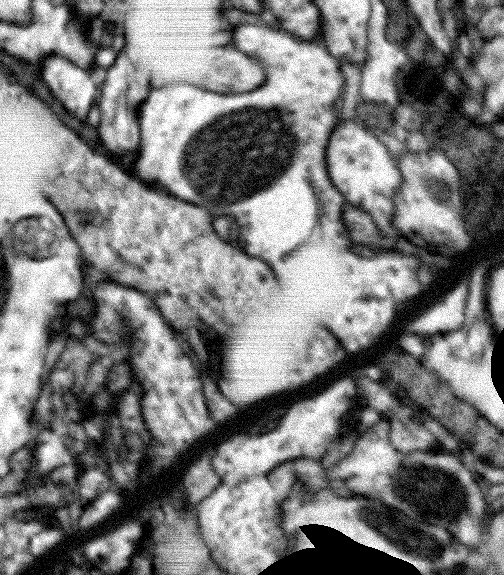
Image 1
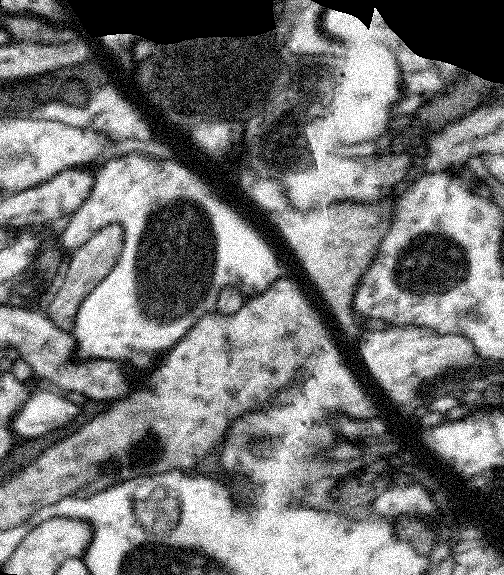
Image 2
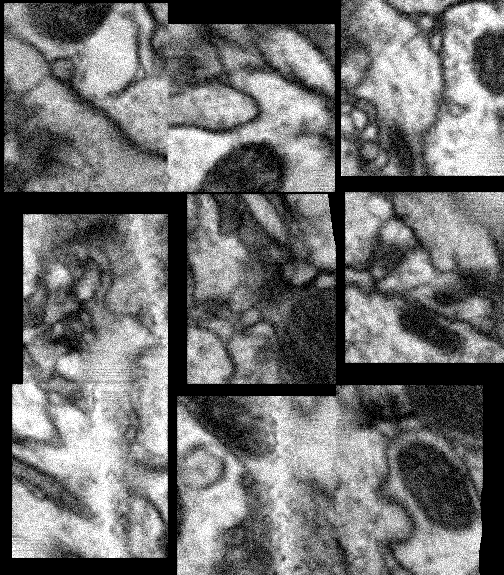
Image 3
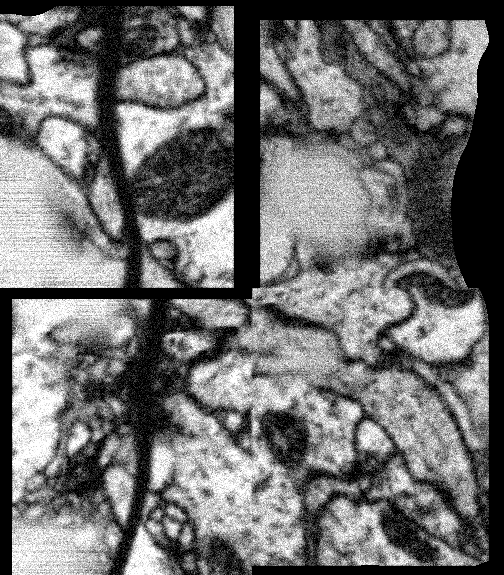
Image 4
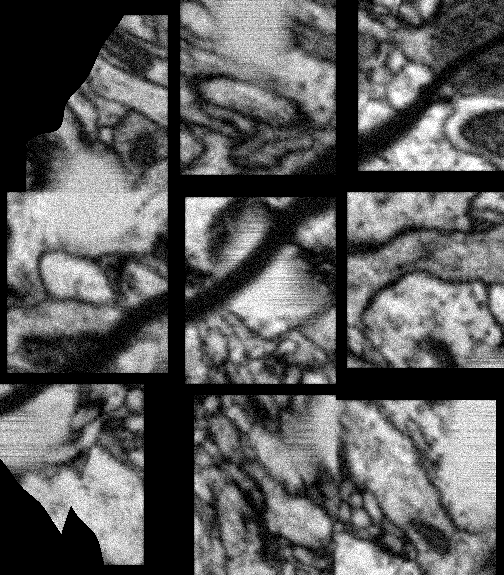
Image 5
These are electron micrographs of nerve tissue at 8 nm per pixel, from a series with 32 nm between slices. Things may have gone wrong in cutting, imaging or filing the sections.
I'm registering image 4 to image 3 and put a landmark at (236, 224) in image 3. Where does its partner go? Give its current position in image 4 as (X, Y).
(340, 54)

